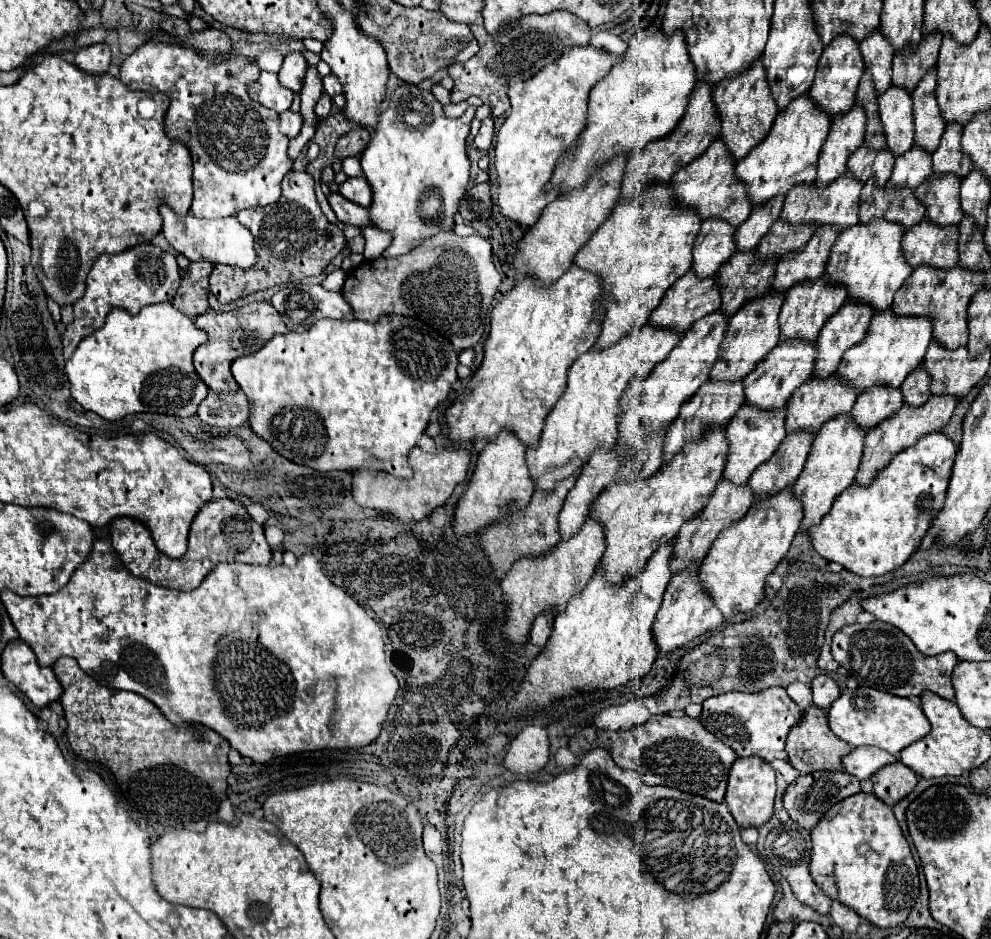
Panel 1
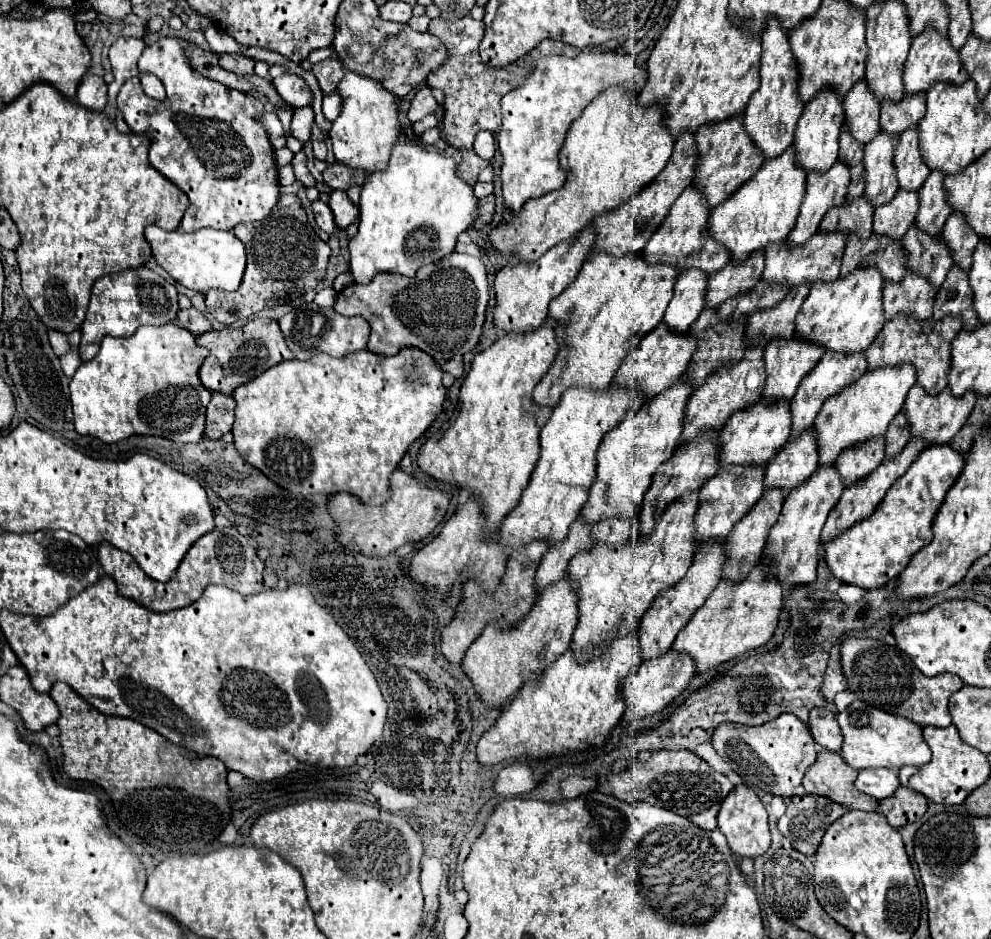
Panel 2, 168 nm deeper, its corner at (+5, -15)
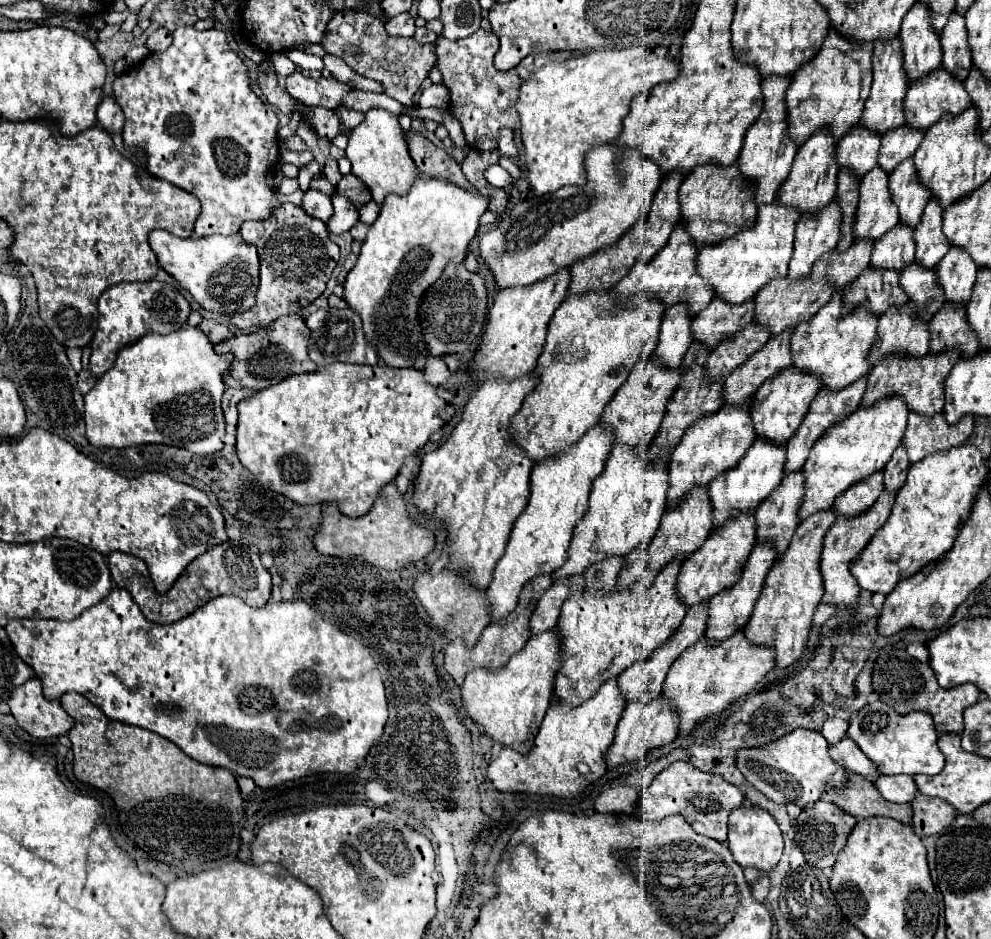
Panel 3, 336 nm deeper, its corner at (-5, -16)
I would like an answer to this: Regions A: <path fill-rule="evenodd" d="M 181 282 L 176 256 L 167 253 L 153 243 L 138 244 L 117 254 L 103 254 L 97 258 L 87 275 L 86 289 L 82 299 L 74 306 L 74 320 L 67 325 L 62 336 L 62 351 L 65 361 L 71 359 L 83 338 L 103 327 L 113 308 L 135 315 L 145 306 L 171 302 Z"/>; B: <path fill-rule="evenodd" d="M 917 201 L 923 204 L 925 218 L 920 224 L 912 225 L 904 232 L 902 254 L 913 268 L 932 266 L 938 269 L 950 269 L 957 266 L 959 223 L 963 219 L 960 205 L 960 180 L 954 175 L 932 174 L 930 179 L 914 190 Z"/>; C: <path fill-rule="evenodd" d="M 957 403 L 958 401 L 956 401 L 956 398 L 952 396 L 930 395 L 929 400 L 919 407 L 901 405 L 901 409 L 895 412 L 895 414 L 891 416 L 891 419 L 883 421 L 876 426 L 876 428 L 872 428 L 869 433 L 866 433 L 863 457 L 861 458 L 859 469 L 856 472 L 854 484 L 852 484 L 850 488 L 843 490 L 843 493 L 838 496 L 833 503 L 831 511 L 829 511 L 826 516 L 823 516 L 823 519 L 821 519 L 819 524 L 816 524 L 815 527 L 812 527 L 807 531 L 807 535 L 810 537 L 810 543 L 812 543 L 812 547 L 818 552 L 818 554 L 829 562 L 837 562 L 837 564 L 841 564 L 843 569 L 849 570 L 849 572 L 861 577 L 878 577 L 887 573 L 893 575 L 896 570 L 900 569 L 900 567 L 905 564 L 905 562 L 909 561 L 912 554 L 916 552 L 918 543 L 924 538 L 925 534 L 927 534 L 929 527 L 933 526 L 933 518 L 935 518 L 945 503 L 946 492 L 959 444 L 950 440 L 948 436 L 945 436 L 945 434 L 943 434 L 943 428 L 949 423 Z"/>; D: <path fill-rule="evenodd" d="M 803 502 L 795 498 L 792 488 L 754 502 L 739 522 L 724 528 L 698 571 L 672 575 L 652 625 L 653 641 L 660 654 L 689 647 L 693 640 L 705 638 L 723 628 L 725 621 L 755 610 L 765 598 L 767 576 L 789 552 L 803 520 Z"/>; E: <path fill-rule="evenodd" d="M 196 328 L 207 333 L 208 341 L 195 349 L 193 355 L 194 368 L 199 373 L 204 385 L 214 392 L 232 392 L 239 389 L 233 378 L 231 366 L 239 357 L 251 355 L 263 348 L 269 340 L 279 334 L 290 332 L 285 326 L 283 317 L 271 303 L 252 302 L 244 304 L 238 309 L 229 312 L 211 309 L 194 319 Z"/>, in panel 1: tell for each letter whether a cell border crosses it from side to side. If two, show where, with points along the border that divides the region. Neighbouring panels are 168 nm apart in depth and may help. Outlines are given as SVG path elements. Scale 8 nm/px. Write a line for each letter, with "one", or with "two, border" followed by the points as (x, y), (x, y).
A: one
B: two, border (924, 218), (938, 224), (957, 225)
C: two, border (942, 431), (927, 433), (912, 445), (900, 451), (867, 487), (854, 483)
D: two, border (699, 570), (699, 587), (712, 600), (724, 621)
E: one

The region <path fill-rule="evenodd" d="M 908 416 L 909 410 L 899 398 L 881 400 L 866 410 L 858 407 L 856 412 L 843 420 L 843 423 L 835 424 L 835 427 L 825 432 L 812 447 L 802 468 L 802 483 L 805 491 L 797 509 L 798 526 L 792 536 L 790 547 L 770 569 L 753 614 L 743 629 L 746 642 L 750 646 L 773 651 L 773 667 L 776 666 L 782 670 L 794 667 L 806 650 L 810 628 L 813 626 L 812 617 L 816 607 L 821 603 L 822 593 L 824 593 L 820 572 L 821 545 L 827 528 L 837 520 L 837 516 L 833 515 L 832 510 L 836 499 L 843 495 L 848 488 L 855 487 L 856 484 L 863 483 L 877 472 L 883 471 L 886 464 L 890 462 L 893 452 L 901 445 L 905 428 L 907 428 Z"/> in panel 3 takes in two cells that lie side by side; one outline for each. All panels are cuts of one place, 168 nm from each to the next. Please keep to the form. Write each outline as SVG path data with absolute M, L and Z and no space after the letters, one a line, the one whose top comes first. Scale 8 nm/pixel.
M899 398L879 401L866 410L858 407L843 423L835 424L817 440L802 468L804 497L797 509L798 522L817 512L831 511L837 498L850 487L883 471L893 452L901 445L909 410Z
M831 510L817 512L806 521L798 522L790 547L770 569L753 614L745 624L746 642L773 651L773 667L782 670L794 667L806 650L812 617L824 593L820 572L821 545L827 528L836 520L837 516Z

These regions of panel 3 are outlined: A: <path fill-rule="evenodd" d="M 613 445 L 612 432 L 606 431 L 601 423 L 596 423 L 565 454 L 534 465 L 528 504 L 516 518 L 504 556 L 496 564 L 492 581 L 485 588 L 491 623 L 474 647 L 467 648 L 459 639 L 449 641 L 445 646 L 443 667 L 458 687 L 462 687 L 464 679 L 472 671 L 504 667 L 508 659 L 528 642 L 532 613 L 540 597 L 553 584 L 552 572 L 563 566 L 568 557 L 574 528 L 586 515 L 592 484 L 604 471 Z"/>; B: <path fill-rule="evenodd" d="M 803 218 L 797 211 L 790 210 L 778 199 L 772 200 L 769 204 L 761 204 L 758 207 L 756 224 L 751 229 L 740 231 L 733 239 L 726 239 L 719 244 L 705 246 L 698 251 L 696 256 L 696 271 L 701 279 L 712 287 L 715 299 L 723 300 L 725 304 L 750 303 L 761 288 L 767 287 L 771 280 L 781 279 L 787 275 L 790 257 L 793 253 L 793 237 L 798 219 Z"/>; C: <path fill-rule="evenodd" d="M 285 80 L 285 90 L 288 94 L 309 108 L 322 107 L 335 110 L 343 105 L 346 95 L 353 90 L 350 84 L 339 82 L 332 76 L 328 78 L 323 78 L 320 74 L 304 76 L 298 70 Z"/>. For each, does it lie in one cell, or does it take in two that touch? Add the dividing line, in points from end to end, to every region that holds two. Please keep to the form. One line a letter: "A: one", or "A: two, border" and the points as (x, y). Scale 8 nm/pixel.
A: two, border (550, 575), (543, 573), (532, 578), (520, 590), (514, 609), (504, 617), (491, 623)
B: one
C: one

